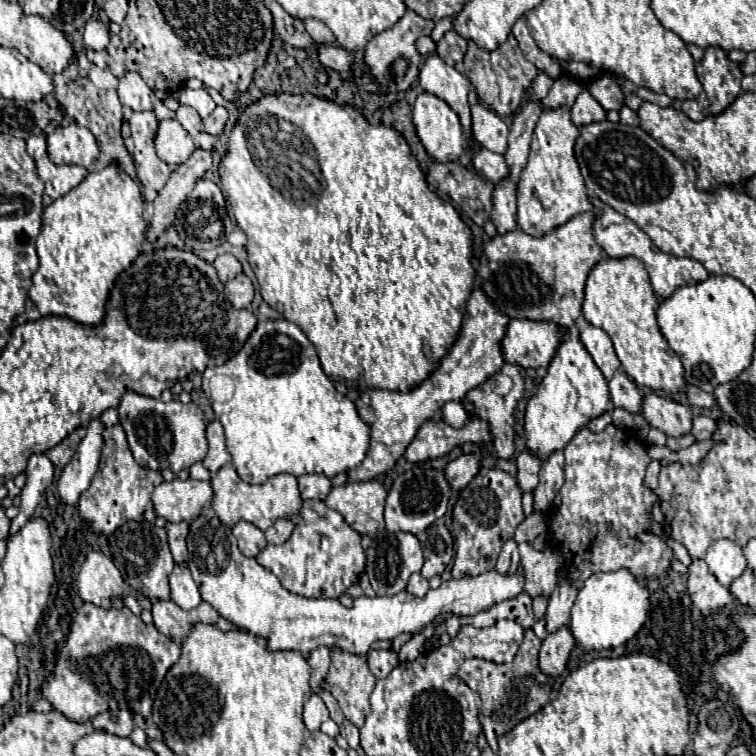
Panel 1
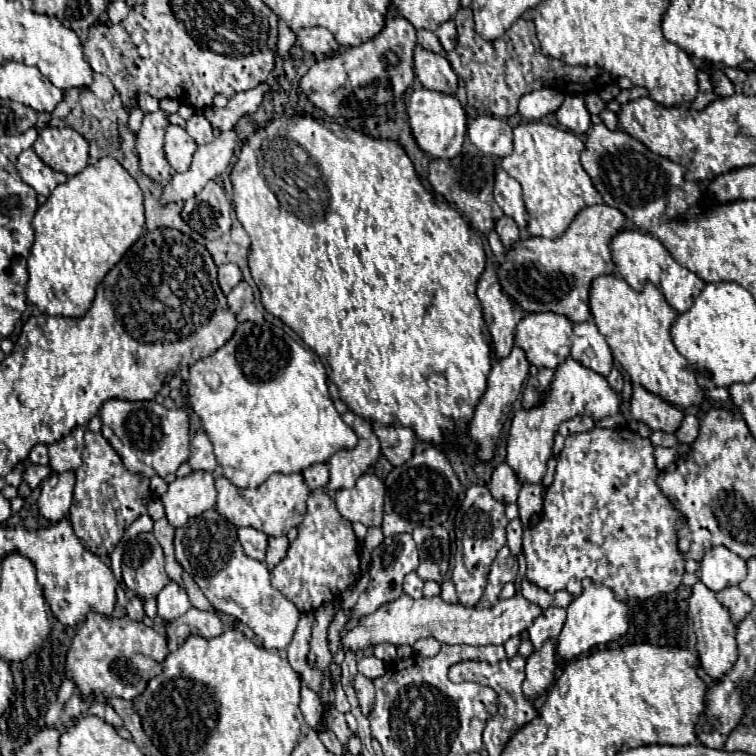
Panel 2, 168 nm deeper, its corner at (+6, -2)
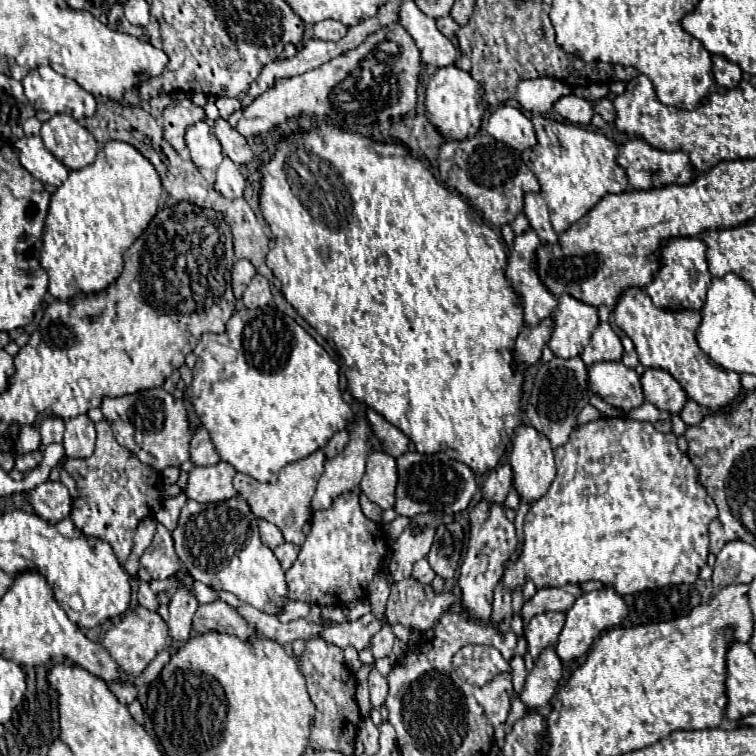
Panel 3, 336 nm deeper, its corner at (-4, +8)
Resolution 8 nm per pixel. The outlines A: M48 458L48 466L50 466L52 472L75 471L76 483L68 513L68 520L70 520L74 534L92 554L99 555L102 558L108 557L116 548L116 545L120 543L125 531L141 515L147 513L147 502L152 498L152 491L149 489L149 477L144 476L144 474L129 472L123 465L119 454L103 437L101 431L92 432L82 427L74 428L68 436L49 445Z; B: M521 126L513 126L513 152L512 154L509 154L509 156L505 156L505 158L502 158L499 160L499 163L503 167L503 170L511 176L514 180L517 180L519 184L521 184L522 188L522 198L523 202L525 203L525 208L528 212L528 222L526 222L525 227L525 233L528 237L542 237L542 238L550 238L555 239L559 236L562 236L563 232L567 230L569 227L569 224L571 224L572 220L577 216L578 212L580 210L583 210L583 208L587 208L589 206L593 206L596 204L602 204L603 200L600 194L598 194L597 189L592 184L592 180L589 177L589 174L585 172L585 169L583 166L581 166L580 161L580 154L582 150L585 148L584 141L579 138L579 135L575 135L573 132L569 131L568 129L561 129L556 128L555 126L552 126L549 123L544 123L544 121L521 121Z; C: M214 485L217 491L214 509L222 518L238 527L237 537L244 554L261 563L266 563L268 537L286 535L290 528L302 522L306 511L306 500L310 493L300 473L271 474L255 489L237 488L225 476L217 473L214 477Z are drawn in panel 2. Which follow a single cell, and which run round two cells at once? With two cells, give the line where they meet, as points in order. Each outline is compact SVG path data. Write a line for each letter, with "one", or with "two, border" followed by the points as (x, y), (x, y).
A: two, border (85, 429), (83, 431), (81, 462), (73, 470)
B: one
C: two, border (238, 527), (254, 527), (262, 531), (267, 537)

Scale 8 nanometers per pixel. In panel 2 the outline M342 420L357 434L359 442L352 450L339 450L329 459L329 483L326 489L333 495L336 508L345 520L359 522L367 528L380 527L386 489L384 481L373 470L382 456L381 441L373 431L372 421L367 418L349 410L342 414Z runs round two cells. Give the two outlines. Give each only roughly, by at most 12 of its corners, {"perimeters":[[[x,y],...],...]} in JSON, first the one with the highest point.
{"perimeters":[[[351,412],[342,420],[357,434],[352,450],[329,459],[329,494],[354,488],[378,465],[381,441],[372,421]],[[373,471],[332,495],[345,520],[381,526],[384,481]]]}

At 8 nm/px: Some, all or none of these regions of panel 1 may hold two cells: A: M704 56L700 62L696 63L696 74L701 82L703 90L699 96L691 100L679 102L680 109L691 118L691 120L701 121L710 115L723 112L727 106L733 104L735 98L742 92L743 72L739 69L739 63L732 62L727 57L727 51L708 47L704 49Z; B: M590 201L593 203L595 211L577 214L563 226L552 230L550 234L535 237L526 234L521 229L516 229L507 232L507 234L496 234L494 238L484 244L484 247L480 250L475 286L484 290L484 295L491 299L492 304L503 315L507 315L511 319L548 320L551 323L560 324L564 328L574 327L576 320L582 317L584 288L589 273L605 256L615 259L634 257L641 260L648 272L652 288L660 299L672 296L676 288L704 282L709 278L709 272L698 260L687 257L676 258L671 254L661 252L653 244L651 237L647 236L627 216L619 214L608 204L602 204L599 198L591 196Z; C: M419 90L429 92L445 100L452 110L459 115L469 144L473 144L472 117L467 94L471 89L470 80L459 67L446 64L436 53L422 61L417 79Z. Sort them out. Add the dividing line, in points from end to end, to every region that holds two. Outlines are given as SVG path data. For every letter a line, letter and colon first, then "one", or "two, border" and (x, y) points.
A: one
B: two, border (595, 211), (592, 225), (594, 239), (605, 255)
C: one

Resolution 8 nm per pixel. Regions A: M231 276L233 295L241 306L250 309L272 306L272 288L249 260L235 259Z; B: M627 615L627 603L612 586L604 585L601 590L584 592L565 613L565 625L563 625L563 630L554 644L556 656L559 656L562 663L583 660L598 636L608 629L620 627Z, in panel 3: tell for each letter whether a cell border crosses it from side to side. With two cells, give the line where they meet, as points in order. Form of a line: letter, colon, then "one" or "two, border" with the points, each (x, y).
A: two, border (257, 274), (246, 286), (240, 303)
B: one

